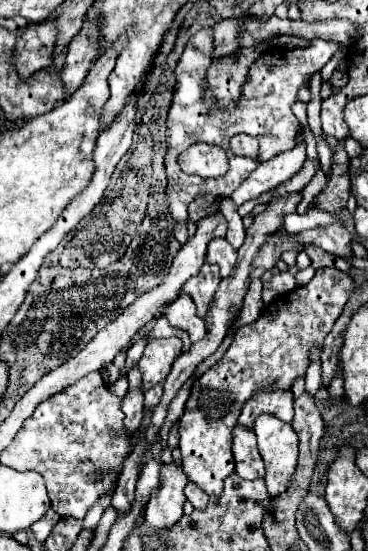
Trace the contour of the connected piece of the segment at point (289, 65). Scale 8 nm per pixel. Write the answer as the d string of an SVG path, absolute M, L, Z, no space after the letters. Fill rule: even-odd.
M213 28L199 30L195 36L189 38L183 56L179 58L179 64L175 68L177 84L173 102L167 116L167 156L165 156L165 170L167 170L167 204L169 212L175 222L175 238L183 246L187 242L187 206L199 196L199 194L213 194L227 198L233 194L233 190L251 174L260 162L267 162L275 158L277 154L291 150L295 146L295 134L299 128L299 120L293 116L291 106L297 102L297 90L303 82L303 78L315 74L321 70L337 52L341 50L339 42L327 42L327 40L311 40L305 48L269 48L263 52L251 66L249 66L249 82L243 86L243 94L237 102L229 104L227 108L217 108L217 100L207 88L207 68L213 62ZM233 132L245 132L249 136L255 136L259 140L259 154L257 160L250 157L235 156L229 154L229 174L223 178L213 180L201 180L191 182L191 176L183 174L177 166L177 156L187 150L195 142L209 142L219 144L221 148L229 150L229 138Z

